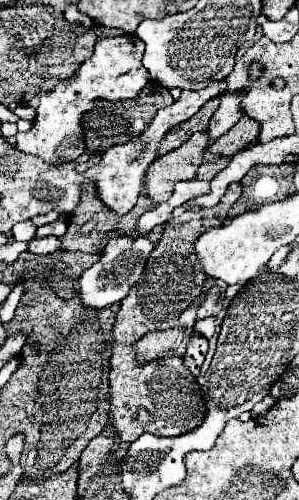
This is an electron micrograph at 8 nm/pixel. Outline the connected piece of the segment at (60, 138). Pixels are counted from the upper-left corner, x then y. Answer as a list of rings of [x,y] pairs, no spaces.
[[[134,35],[98,39],[94,55],[84,61],[76,75],[60,81],[50,93],[40,97],[36,107],[36,119],[30,131],[16,133],[16,149],[40,157],[48,165],[60,165],[78,159],[84,153],[80,117],[94,107],[94,99],[134,99],[148,83],[148,69],[142,65],[144,45]]]

